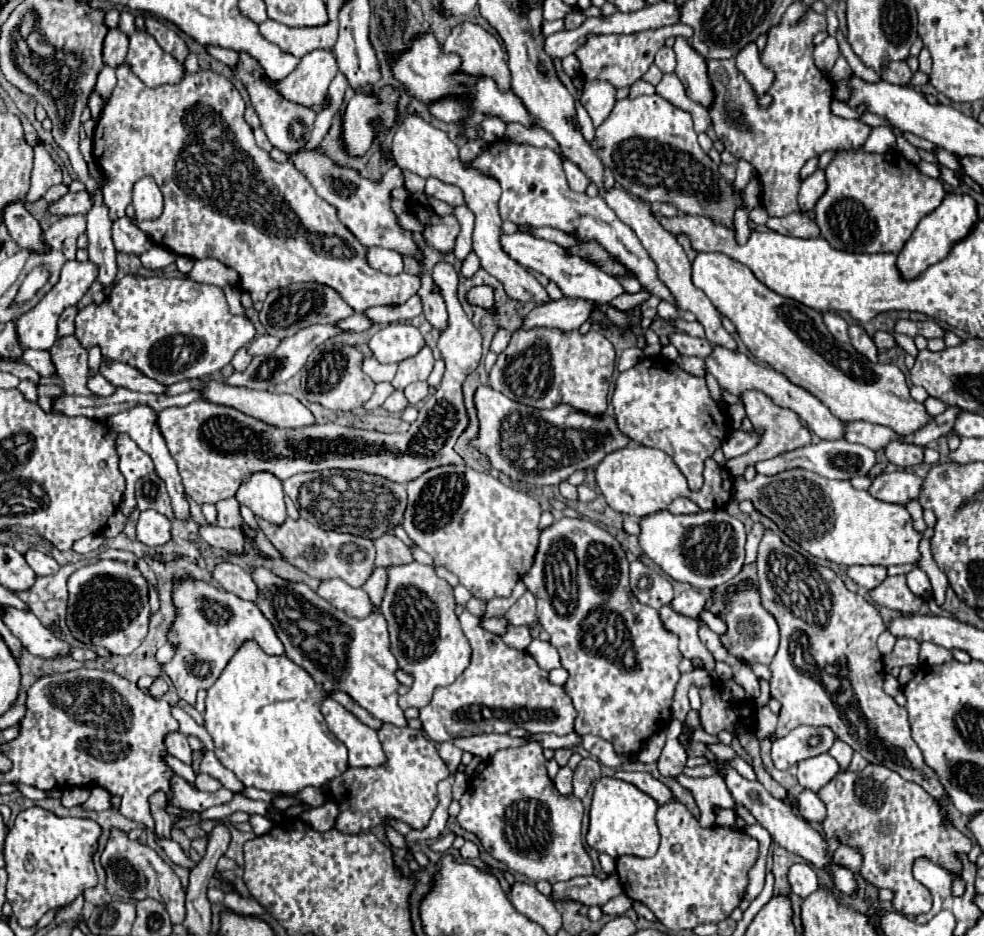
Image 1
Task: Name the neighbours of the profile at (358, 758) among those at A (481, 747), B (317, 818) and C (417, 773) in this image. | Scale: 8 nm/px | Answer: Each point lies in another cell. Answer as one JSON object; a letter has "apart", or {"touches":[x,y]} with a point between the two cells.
{"A":"apart","B":"apart","C":{"touches":[378,765]}}

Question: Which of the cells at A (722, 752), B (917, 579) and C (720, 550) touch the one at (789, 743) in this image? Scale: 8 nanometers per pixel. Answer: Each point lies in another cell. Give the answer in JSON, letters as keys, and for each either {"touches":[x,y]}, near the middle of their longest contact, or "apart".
{"A":"apart","B":"apart","C":"apart"}

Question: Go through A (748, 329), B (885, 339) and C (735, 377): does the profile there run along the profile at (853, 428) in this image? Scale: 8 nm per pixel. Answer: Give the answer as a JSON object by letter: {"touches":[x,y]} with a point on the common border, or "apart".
{"A":{"touches":[876,423]},"B":"apart","C":{"touches":[845,430]}}

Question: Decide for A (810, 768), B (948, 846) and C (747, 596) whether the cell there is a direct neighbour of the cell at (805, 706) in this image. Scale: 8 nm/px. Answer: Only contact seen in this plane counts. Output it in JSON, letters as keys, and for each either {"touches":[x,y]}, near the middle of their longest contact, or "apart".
{"A":"apart","B":{"touches":[908,780]},"C":{"touches":[775,621]}}

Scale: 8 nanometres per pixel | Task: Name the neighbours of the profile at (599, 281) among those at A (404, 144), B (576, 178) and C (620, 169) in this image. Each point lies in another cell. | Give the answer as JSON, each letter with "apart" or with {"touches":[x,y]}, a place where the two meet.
{"A":{"touches":[509,255]},"B":"apart","C":"apart"}

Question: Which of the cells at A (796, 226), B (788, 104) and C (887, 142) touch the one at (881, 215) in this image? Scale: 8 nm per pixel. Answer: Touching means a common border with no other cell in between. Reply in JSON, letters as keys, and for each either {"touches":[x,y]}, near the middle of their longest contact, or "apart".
{"A":{"touches":[817,226]},"B":{"touches":[848,150]},"C":{"touches":[875,152]}}

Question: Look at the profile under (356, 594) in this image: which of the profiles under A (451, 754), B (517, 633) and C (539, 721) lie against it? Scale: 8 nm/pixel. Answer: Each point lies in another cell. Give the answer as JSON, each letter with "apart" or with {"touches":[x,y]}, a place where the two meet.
{"A":"apart","B":"apart","C":"apart"}

